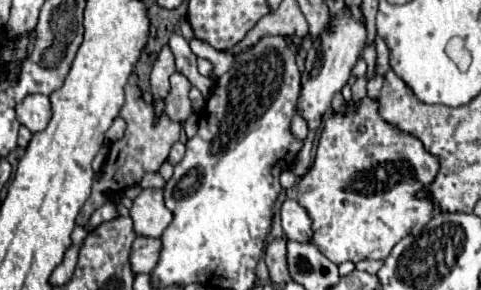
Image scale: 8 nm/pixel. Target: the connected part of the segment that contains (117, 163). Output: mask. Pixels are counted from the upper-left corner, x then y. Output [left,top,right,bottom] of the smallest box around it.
[93,74,181,190]

